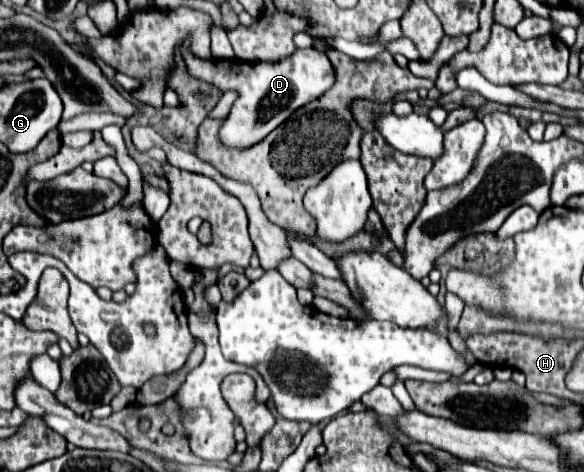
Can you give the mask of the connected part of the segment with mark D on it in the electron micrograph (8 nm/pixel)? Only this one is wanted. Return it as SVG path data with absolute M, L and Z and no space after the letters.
M183 44L183 56L191 76L219 86L223 92L237 90L239 100L231 106L229 116L219 128L219 138L225 146L247 148L263 140L297 108L317 100L335 82L333 64L314 47L296 49L279 62L243 62L243 60L199 60L189 54L189 44Z

